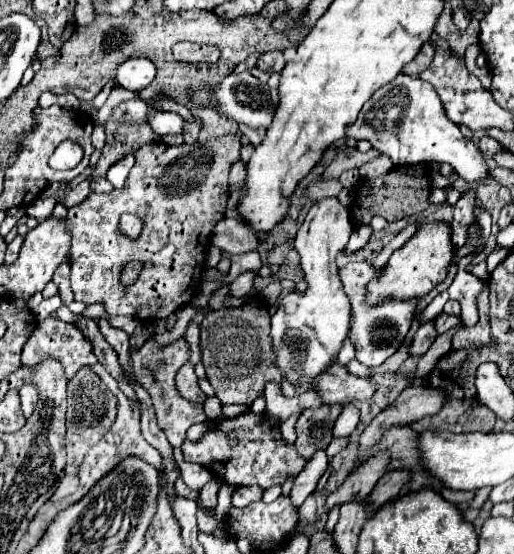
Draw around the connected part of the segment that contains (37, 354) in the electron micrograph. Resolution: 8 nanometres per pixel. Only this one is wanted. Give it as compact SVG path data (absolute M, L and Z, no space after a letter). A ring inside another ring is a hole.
M45 318L45 320L39 320L37 322L37 328L33 330L31 338L27 340L25 344L25 350L21 354L21 362L23 366L35 366L37 362L45 360L45 356L53 356L53 358L59 358L61 364L65 366L65 374L67 378L73 378L73 374L77 372L77 368L85 366L85 364L95 364L95 354L93 354L93 342L79 330L75 328L73 324L67 324L67 322L61 322L61 320L53 320L53 318Z

